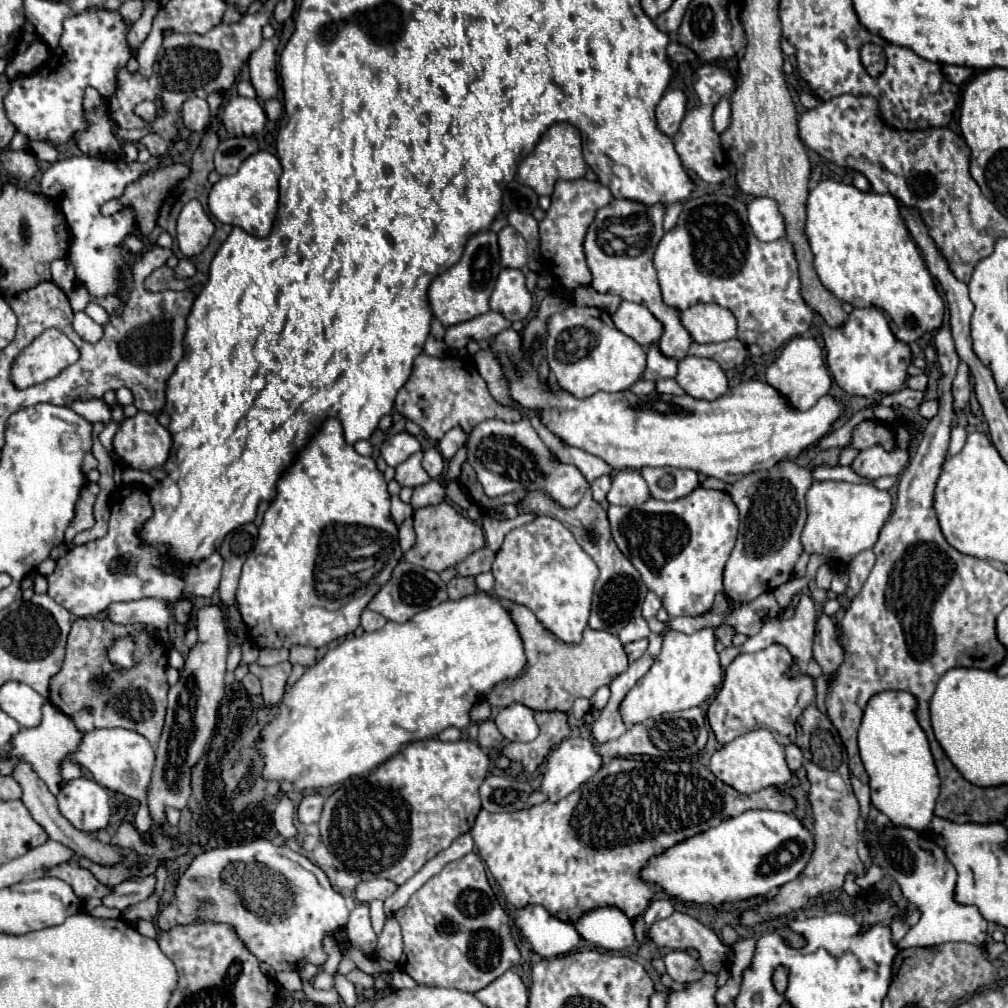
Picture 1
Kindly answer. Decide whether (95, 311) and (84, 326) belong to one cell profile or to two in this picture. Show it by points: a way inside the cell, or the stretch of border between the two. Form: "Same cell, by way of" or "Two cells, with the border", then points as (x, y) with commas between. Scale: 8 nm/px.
Two cells, with the border (85, 311), (85, 314), (87, 314), (89, 318), (92, 318), (97, 324), (99, 324), (99, 326), (104, 327)

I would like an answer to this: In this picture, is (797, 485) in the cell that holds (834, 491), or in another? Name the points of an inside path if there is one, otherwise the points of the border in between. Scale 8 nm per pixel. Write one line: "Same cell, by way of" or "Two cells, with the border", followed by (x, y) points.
Two cells, with the border (804, 551), (801, 544), (801, 534), (803, 528), (805, 527), (807, 519), (806, 493), (809, 491), (809, 488), (813, 485), (814, 481)

